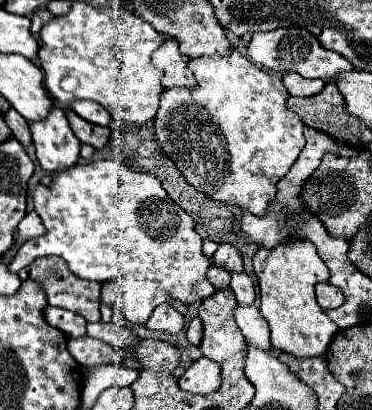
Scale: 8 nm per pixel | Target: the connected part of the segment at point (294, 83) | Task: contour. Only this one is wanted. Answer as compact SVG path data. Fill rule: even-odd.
M285 73L283 83L289 95L315 95L325 87L323 79L305 79L299 77L299 73Z

